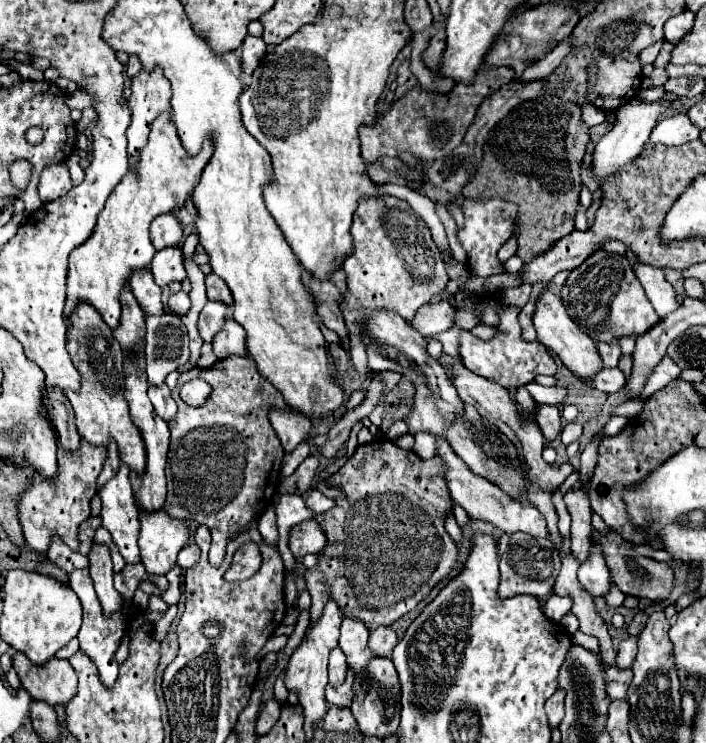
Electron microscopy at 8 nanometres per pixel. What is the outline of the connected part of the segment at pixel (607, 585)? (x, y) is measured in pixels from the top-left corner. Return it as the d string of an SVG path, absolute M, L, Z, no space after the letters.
M591 546L591 556L579 568L579 582L593 598L605 598L611 590L611 570L607 568L599 548Z

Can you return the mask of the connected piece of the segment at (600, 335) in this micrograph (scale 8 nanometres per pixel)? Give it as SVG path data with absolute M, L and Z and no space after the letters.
M595 250L583 264L571 270L569 278L561 286L561 298L567 314L597 342L613 342L621 336L643 334L659 322L659 316L645 296L645 290L627 258L605 250Z

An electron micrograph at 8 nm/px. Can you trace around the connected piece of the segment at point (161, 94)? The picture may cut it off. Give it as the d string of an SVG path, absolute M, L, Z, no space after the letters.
M155 68L155 72L145 72L141 70L131 84L133 94L129 96L129 110L131 110L131 124L127 128L127 152L129 152L129 170L137 170L139 164L139 154L141 148L147 144L147 136L151 130L153 120L163 114L163 112L171 112L171 82L163 76L163 72L159 72L159 68Z

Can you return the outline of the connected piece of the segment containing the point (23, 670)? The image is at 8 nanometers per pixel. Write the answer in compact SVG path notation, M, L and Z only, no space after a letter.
M21 652L13 656L13 668L19 674L21 686L33 700L43 700L49 706L67 704L77 692L77 676L69 660L51 658L43 668L33 666Z

